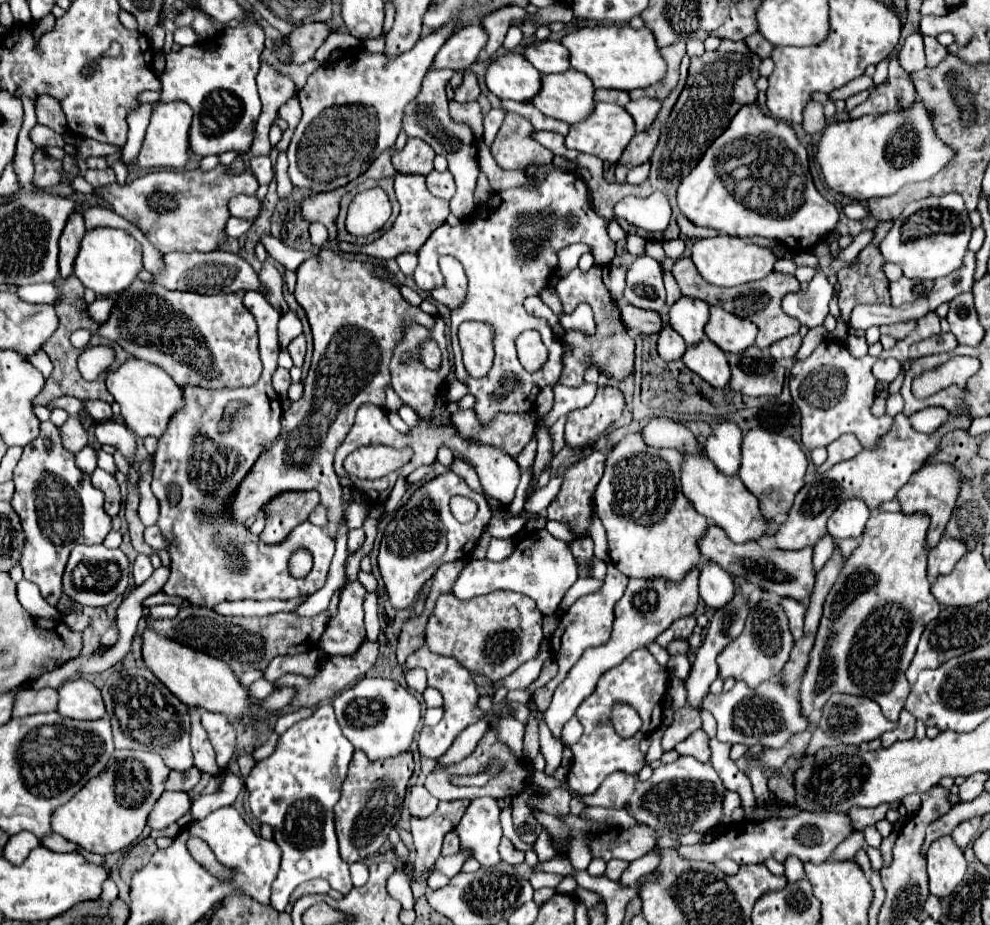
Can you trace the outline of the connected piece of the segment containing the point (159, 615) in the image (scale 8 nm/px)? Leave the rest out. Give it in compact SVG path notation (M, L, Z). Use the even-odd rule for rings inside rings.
M155 605L149 609L151 619L173 619L179 613L179 609L175 605Z

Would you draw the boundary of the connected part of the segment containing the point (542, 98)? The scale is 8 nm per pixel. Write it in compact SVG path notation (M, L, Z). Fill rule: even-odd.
M575 69L543 75L543 87L531 101L541 113L559 121L583 121L595 109L595 87L591 79Z

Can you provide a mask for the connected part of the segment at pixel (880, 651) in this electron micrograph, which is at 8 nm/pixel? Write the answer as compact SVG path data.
M875 513L871 515L859 547L845 561L839 579L831 587L823 617L819 623L815 647L809 655L809 665L801 683L801 711L807 717L813 709L821 709L829 695L849 693L875 699L887 719L897 721L905 705L911 685L905 679L909 661L915 655L919 637L925 623L939 615L939 603L931 595L931 583L927 579L927 527L929 515L903 515L903 513Z

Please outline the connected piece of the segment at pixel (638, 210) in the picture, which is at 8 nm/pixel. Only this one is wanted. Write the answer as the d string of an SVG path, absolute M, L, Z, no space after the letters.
M653 193L645 199L630 195L619 201L615 208L615 217L627 219L650 232L663 232L671 219L671 205L663 193Z

